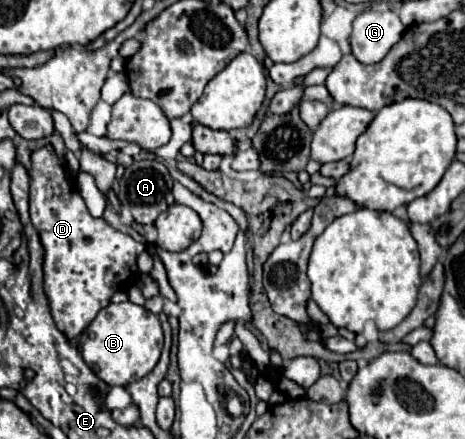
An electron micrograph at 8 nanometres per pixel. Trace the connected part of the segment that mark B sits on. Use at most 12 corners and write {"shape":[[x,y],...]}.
{"shape":[[106,306],[82,332],[82,358],[108,386],[148,376],[158,316]]}

